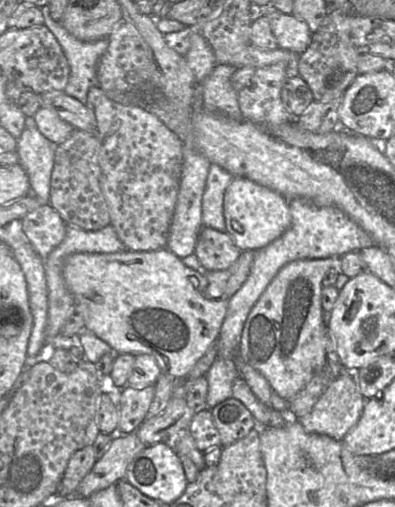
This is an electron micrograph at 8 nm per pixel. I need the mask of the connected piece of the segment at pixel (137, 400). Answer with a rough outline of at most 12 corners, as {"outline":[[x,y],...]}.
{"outline":[[154,386],[121,388],[116,437],[146,419]]}

